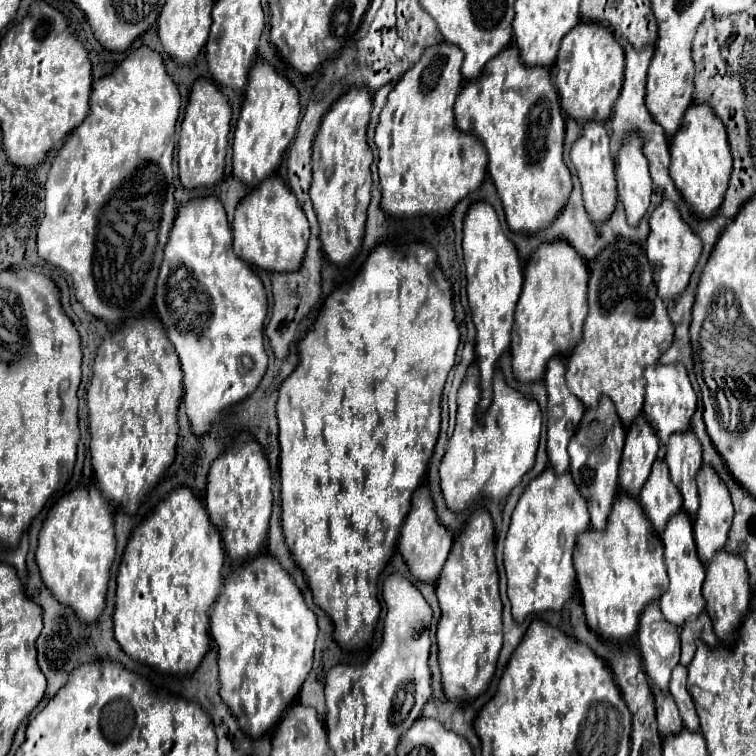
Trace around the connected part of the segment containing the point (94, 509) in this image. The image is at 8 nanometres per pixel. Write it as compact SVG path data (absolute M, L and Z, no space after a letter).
M80 487L64 495L48 513L40 531L36 563L44 585L80 615L82 623L94 623L104 611L110 567L116 553L114 515L96 487Z

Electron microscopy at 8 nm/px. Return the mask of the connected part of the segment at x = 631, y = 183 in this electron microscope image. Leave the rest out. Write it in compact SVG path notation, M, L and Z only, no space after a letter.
M636 135L628 137L620 149L616 165L616 181L618 181L618 197L626 209L626 219L634 227L648 211L652 195L648 159L642 153L642 141Z

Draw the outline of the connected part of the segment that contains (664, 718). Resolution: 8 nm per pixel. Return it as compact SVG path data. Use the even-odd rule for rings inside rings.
M654 691L656 699L656 715L658 715L658 733L660 737L672 735L672 731L680 731L684 727L678 707L670 695L662 695L660 691Z

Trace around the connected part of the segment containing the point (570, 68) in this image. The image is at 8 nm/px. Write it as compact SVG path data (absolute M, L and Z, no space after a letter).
M578 23L562 41L556 59L556 89L562 109L572 119L606 121L620 95L624 79L624 51L612 31L600 23Z

